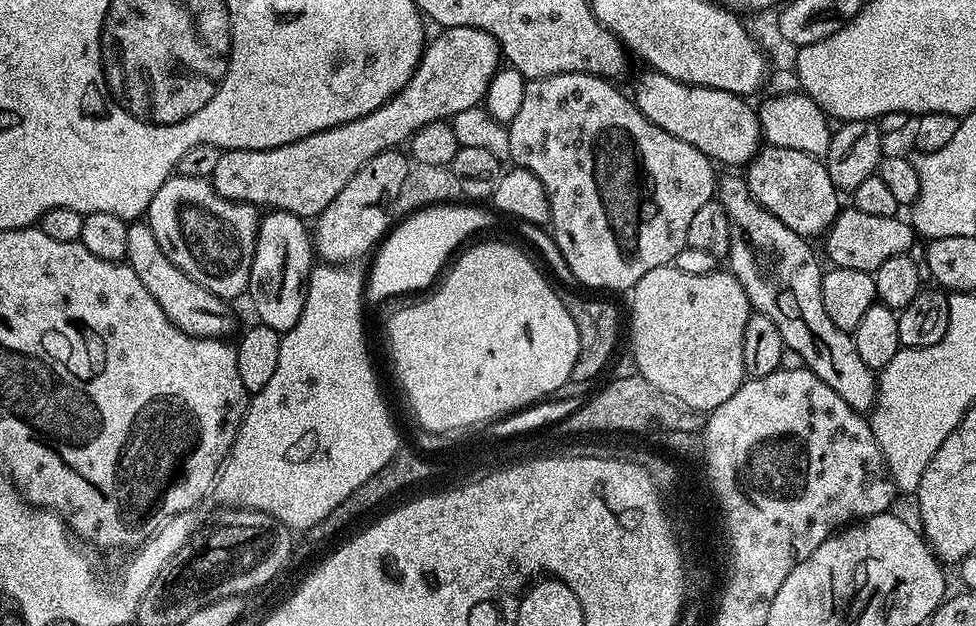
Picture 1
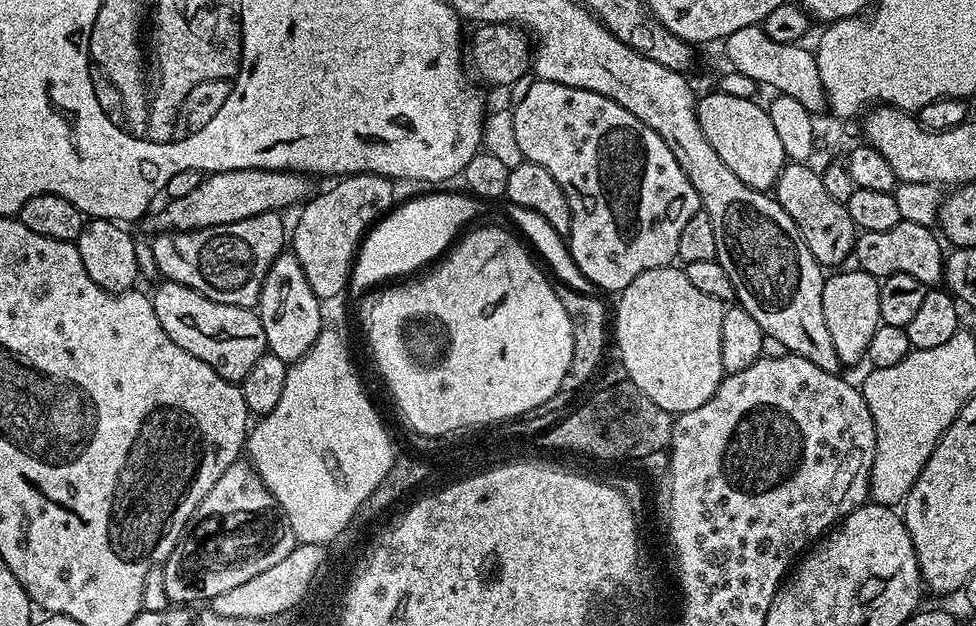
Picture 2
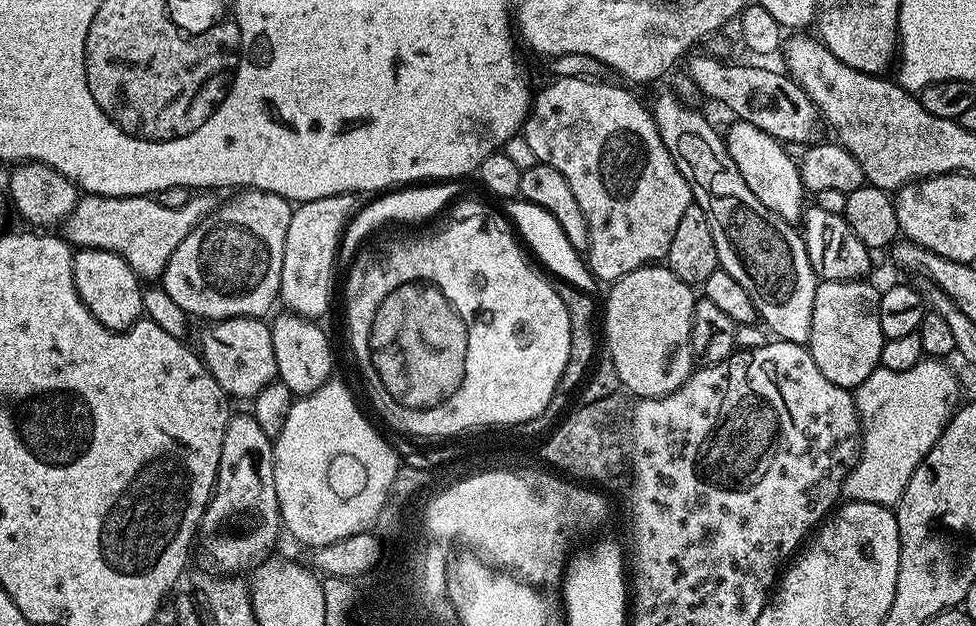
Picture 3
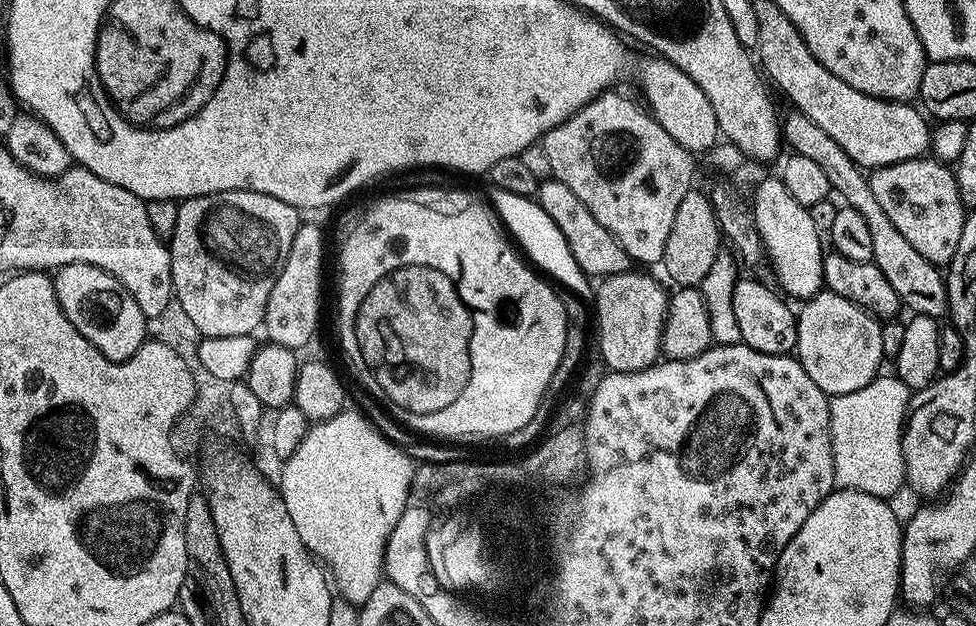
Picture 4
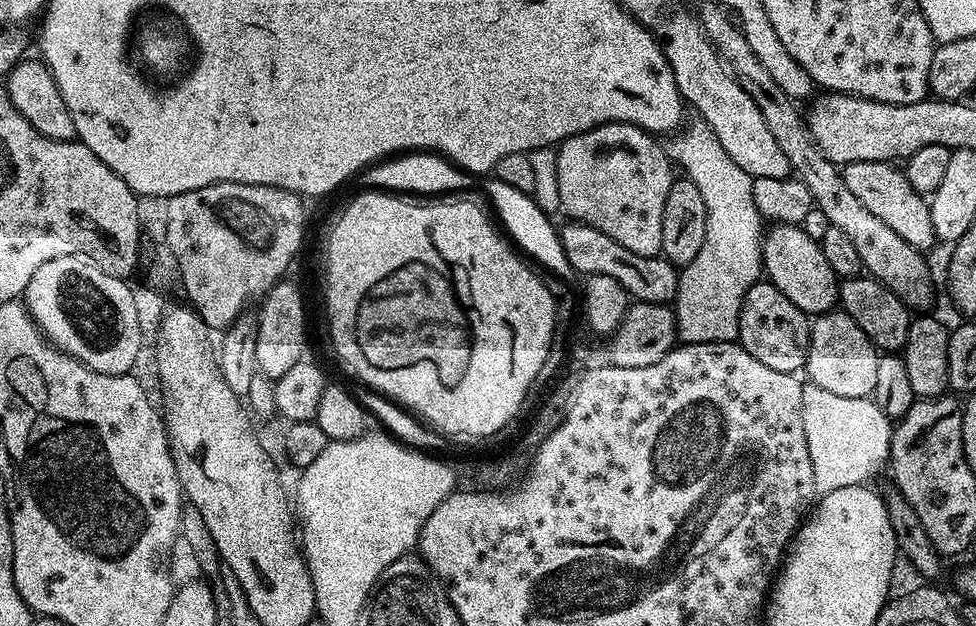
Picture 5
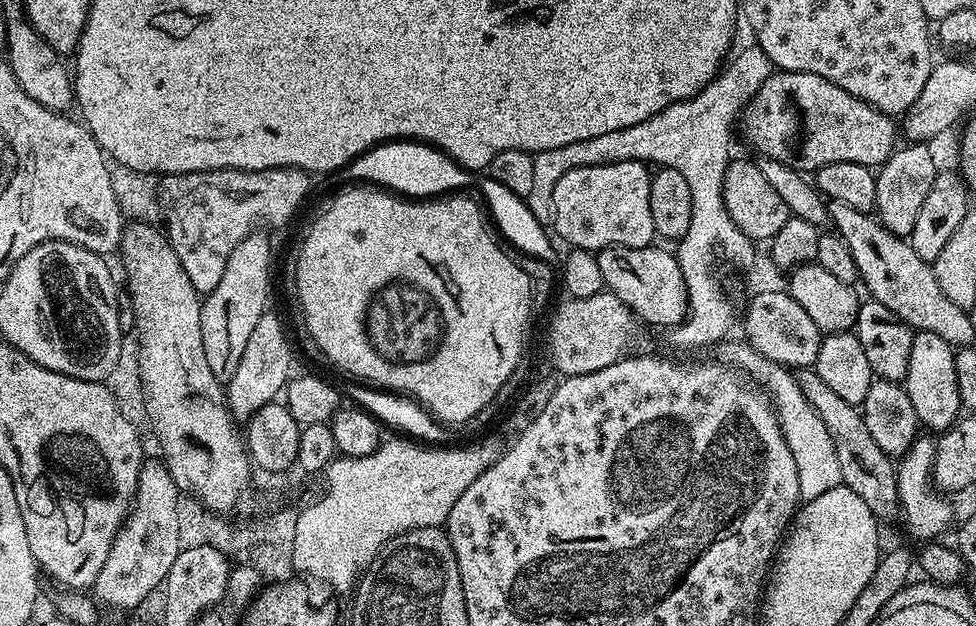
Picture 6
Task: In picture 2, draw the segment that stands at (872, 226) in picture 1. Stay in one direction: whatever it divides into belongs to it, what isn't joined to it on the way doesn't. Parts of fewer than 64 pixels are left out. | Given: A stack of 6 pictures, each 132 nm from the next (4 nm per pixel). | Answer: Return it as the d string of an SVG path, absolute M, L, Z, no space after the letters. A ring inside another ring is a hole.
M900 219L898 226L890 230L860 232L856 237L854 260L860 263L857 264L859 271L877 278L910 274L910 278L918 278L918 282L926 286L936 286L944 279L946 259L945 249L940 249L940 244L941 237L931 227Z

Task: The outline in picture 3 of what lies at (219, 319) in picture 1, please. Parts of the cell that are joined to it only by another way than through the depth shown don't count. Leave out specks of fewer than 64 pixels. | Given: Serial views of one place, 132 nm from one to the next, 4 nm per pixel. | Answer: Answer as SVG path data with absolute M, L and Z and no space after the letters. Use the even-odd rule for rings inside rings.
M239 316L203 325L198 355L220 389L229 397L251 401L267 384L277 379L272 330L264 323L263 319L254 316Z

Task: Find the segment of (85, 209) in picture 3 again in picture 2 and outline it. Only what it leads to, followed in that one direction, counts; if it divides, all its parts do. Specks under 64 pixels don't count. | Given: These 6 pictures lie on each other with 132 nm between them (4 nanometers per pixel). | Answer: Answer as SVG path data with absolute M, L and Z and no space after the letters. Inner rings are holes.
M226 170L213 172L197 180L200 181L189 192L174 197L165 208L157 207L151 213L153 233L192 232L196 228L213 228L219 224L242 222L242 218L250 218L254 214L280 212L291 204L299 205L307 201L314 192L313 181L305 173L287 170Z

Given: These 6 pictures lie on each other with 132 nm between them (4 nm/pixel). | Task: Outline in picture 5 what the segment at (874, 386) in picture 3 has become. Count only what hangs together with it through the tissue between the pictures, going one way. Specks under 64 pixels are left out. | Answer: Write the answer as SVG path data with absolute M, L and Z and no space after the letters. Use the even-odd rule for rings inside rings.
M811 382L802 390L802 426L806 430L806 446L810 446L810 466L814 466L814 486L817 493L842 490L842 486L867 485L871 476L885 471L889 463L893 421L876 405L875 400L862 398L842 398L830 390Z

